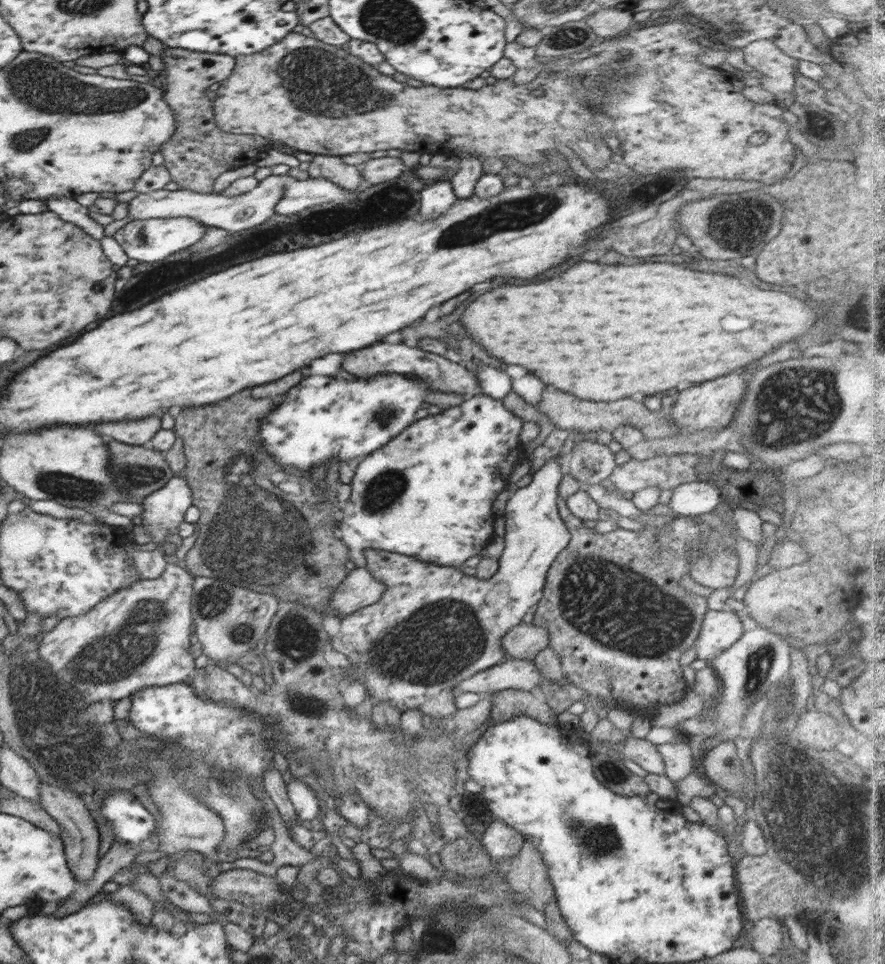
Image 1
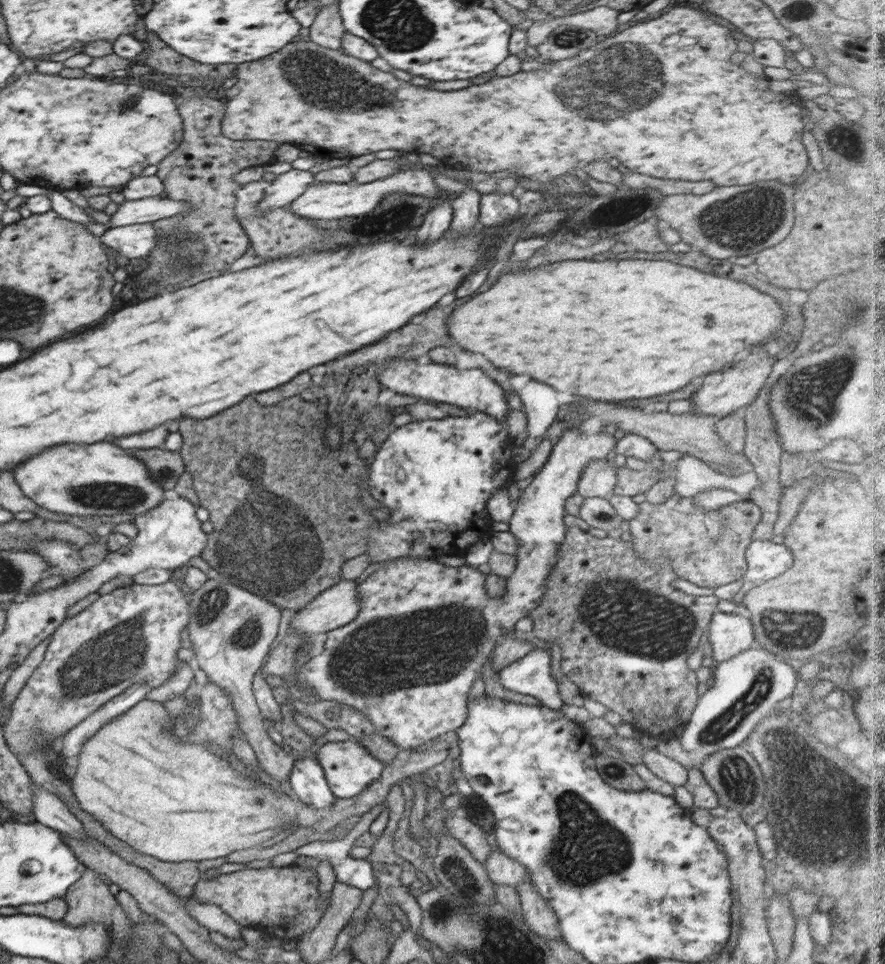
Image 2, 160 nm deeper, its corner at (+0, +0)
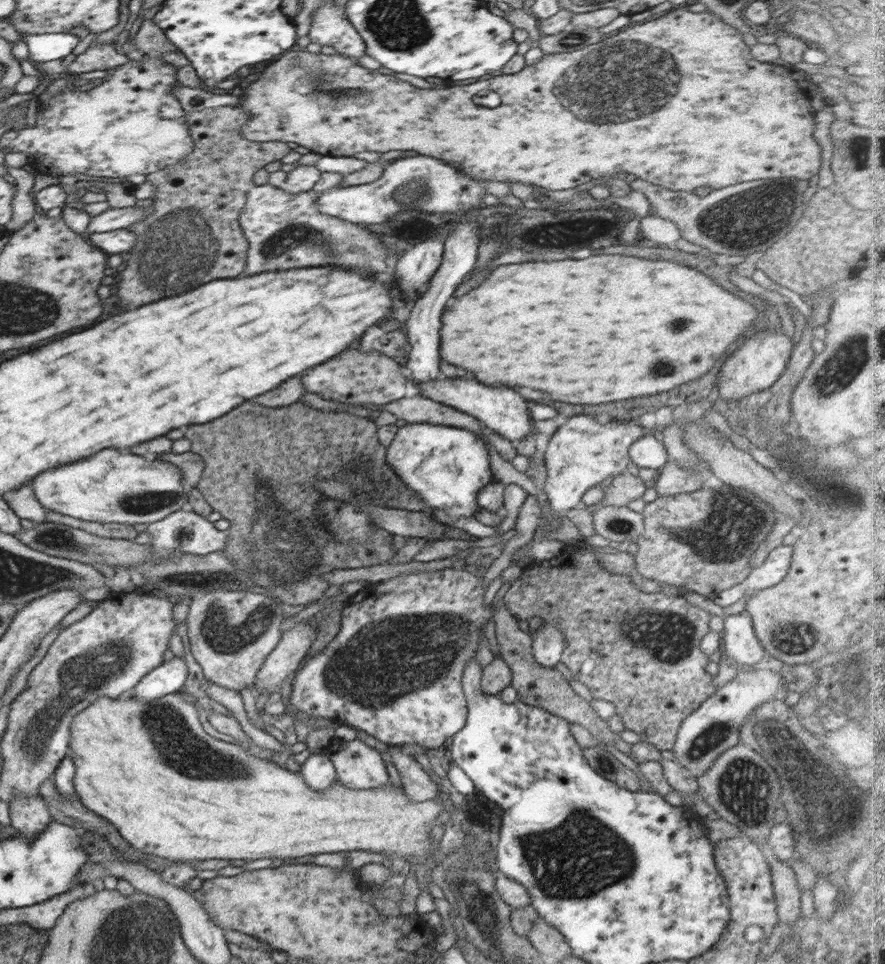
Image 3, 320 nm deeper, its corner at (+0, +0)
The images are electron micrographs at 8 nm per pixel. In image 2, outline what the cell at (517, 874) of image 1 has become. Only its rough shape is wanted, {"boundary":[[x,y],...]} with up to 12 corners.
{"boundary":[[528,874],[516,890],[528,929],[561,938],[554,909],[536,892]]}

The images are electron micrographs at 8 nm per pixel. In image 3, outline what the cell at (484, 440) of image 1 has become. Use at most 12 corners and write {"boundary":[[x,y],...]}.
{"boundary":[[407,423],[386,463],[428,508],[472,517],[495,482],[464,428]]}

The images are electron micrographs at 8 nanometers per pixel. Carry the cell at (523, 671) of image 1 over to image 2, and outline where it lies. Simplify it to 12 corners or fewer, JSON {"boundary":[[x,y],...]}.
{"boundary":[[532,650],[497,671],[504,688],[561,708],[550,653]]}

